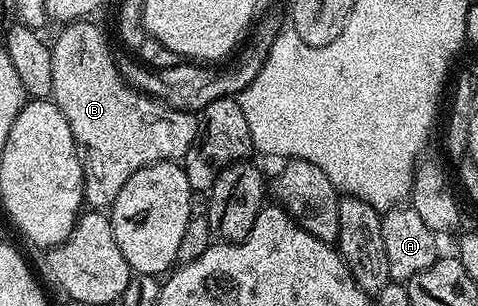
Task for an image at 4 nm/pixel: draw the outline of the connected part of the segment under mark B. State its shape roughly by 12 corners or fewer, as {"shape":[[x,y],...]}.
{"shape":[[82,19],[51,45],[55,105],[83,199],[115,202],[141,167],[179,161],[196,114],[126,85]]}

